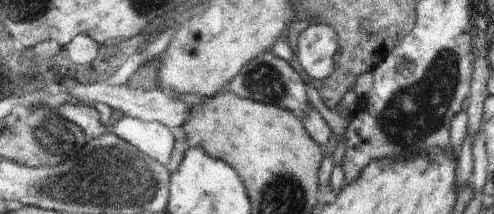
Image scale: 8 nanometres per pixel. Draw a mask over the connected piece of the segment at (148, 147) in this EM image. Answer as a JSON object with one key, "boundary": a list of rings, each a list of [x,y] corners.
{"boundary":[[[123,116],[112,128],[117,137],[125,138],[137,146],[144,154],[151,156],[161,165],[169,163],[175,137],[168,127],[157,122],[139,121],[131,116]]]}

